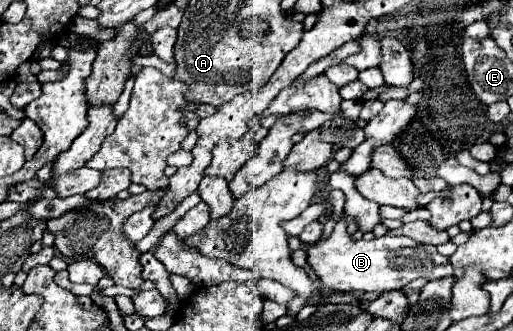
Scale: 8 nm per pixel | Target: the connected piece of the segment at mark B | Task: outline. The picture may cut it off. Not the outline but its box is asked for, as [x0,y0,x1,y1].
[307,221,453,293]

